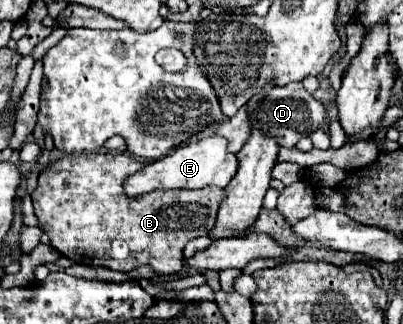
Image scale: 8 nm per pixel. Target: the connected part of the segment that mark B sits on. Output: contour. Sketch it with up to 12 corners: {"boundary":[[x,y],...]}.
{"boundary":[[128,153],[64,155],[32,203],[74,263],[184,267],[224,189],[126,197]]}

